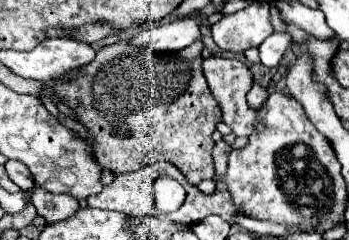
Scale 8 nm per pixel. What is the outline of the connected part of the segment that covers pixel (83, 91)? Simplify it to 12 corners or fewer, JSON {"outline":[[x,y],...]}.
{"outline":[[120,41],[56,93],[102,169],[214,177],[204,43]]}

